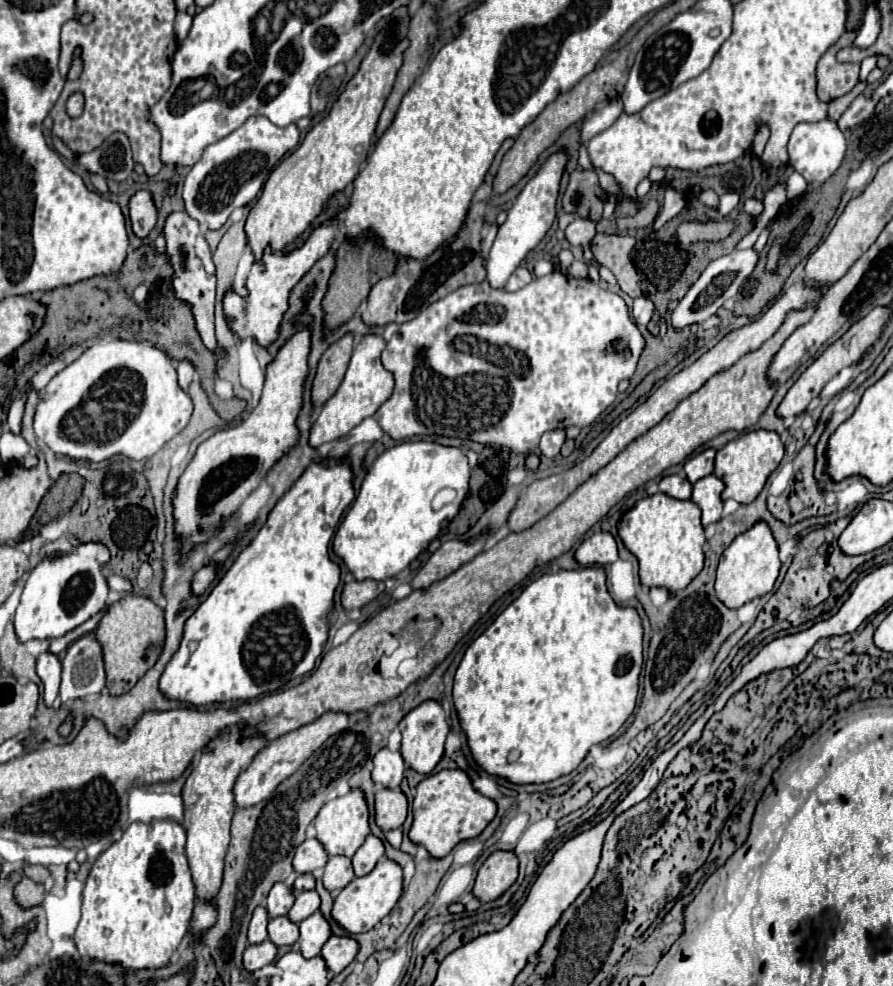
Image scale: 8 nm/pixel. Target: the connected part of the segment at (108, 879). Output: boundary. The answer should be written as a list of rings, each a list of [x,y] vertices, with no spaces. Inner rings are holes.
[[[155,820],[151,824],[133,822],[121,840],[113,842],[91,866],[83,888],[81,920],[73,934],[81,956],[123,964],[125,970],[167,966],[171,954],[189,932],[189,920],[195,906],[195,886],[185,858],[185,828],[175,820]]]

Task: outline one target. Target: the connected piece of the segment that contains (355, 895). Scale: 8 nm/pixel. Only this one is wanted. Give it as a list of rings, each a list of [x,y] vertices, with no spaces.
[[[381,858],[377,862],[377,866],[373,868],[373,872],[369,872],[367,876],[355,878],[349,882],[349,886],[345,886],[335,902],[333,902],[333,910],[331,916],[333,920],[349,934],[361,934],[371,930],[383,916],[387,916],[391,912],[391,908],[397,904],[397,900],[401,898],[401,890],[403,890],[403,870],[399,864],[395,864],[389,858]]]

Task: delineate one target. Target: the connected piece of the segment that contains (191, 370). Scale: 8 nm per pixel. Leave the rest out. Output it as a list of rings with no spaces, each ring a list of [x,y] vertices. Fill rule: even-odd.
[[[179,360],[179,362],[177,362],[177,372],[179,372],[179,386],[181,386],[183,390],[187,390],[189,382],[191,382],[193,376],[195,376],[195,366],[193,366],[189,360]]]

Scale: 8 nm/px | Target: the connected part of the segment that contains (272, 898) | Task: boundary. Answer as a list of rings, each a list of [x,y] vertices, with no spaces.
[[[277,882],[277,886],[273,886],[273,890],[267,896],[267,914],[269,918],[277,918],[277,916],[285,916],[291,906],[295,902],[295,894],[289,886],[285,886],[283,882]]]

